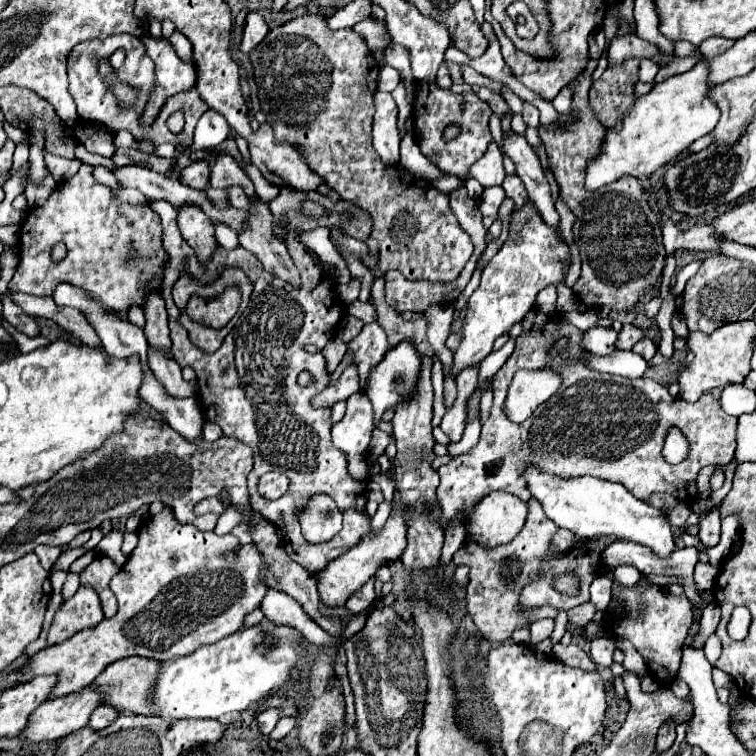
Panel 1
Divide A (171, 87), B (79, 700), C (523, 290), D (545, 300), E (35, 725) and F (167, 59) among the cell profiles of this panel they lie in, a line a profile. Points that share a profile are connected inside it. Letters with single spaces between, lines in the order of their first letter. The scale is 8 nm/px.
A F
B E
C
D

